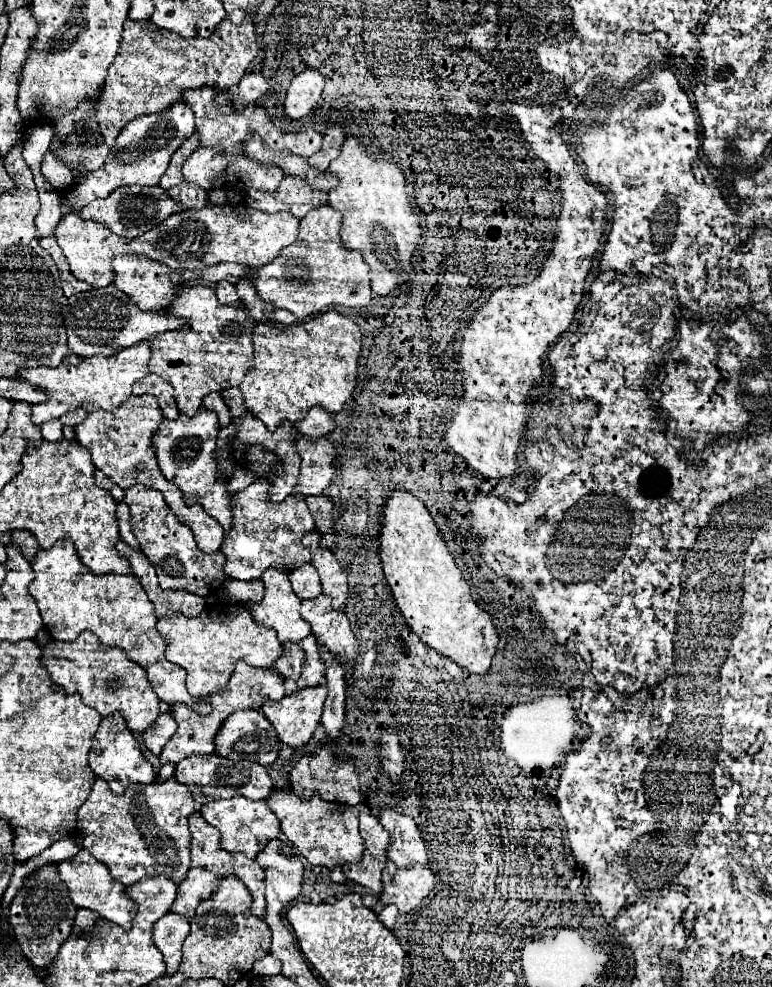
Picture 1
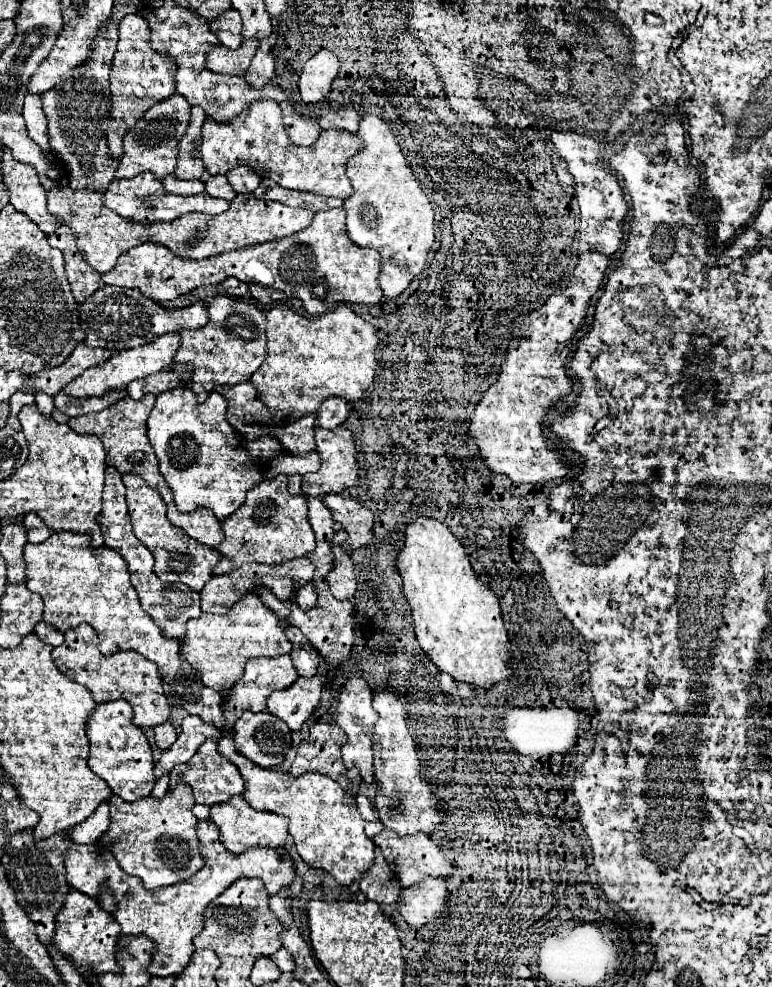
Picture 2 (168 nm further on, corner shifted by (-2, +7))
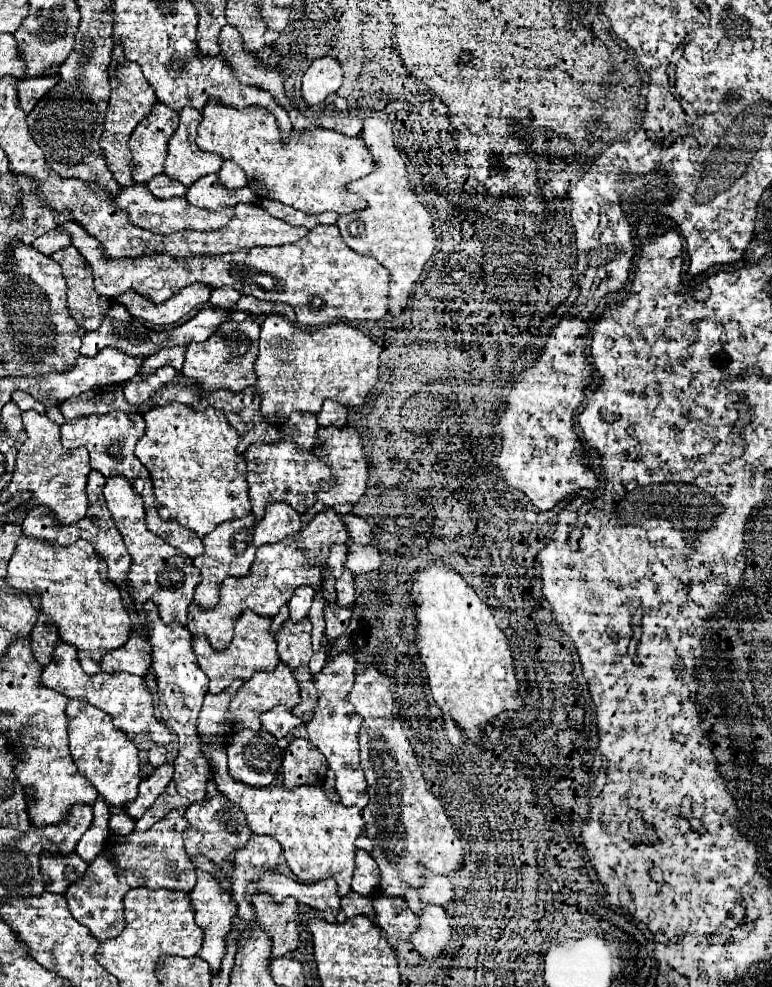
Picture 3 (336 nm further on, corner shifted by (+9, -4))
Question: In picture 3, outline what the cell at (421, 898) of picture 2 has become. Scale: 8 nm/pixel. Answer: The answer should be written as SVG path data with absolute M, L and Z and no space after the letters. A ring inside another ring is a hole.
M426 905L420 923L418 931L410 937L410 943L426 961L434 961L446 951L452 937L448 913L444 907Z

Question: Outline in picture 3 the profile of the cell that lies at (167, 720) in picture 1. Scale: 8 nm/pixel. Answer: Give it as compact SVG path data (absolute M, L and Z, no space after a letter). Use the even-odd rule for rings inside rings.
M154 745L150 751L148 751L148 761L152 767L160 767L166 763L166 747L162 745Z

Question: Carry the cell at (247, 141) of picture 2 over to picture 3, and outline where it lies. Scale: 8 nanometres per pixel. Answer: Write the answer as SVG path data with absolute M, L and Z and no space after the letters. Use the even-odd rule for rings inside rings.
M210 99L204 105L202 113L204 113L204 117L198 127L198 137L196 137L198 147L202 151L210 151L210 153L220 155L222 159L238 163L244 169L244 173L248 175L248 181L250 181L256 197L280 201L280 203L290 205L290 207L304 211L308 215L316 215L322 211L352 213L352 211L360 211L366 207L366 201L362 197L356 197L354 193L348 191L348 185L352 181L372 173L376 167L374 157L366 151L366 143L364 143L362 135L346 137L346 135L330 131L330 129L306 129L302 133L292 131L292 137L288 139L288 143L282 143L278 121L264 107L252 105L246 109L234 109L230 105L222 105L216 99Z

